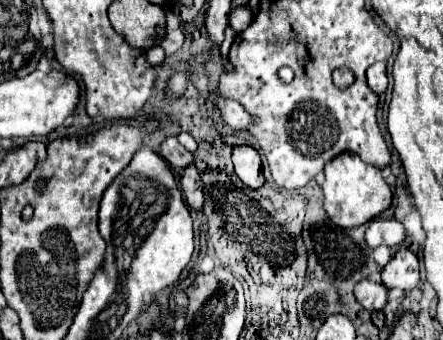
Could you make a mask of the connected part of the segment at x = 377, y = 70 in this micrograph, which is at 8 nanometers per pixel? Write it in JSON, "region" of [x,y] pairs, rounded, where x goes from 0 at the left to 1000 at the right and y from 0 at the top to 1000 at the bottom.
{"region":[[[842,185],[828,203],[828,244],[833,256],[856,279],[874,262],[874,209],[869,209],[869,185]]]}

